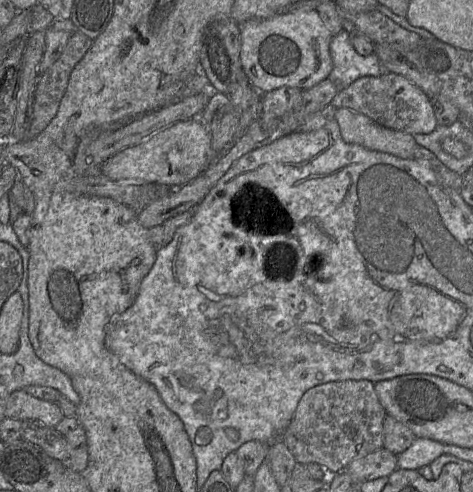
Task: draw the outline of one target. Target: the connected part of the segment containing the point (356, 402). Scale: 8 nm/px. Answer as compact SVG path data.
M343 380L317 385L304 393L295 414L282 434L286 444L297 463L306 465L317 463L329 475L337 474L354 460L362 458L383 447L383 423L385 409L380 404L374 383L369 380Z

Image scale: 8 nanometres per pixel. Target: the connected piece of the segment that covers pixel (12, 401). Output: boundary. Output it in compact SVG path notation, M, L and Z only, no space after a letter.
M21 389L8 397L5 417L20 421L38 420L48 427L55 427L64 415L57 402L35 398Z

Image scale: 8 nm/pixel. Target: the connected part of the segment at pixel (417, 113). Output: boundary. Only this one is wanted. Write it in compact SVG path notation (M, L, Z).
M385 72L379 76L365 76L344 89L339 89L331 104L362 113L376 123L411 135L429 134L438 126L432 99L402 75Z

